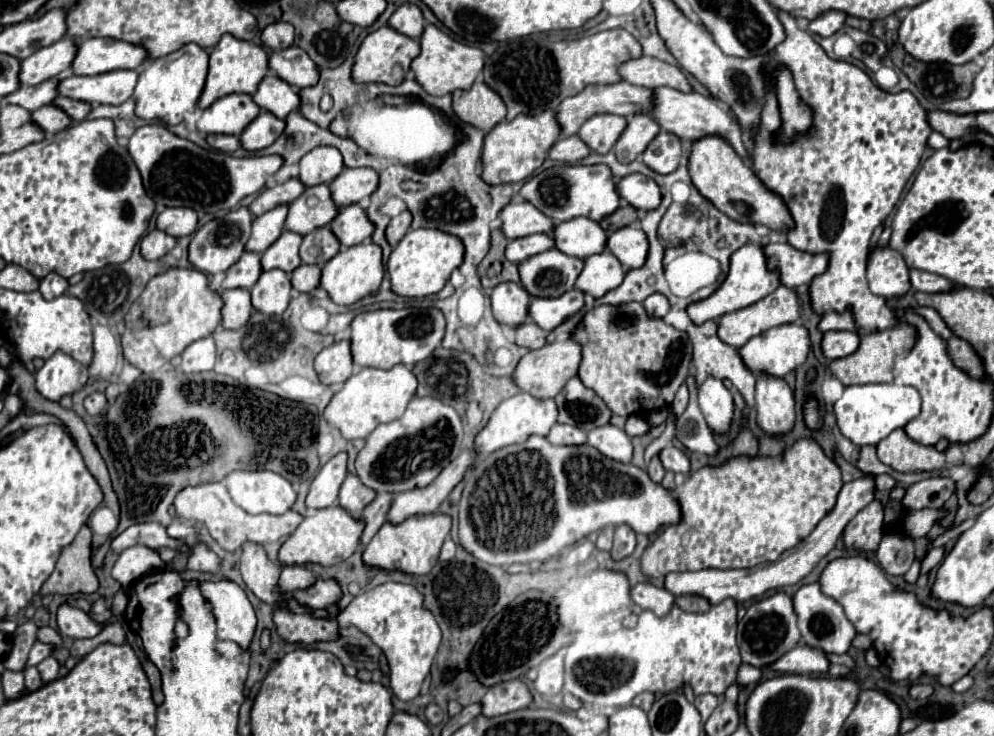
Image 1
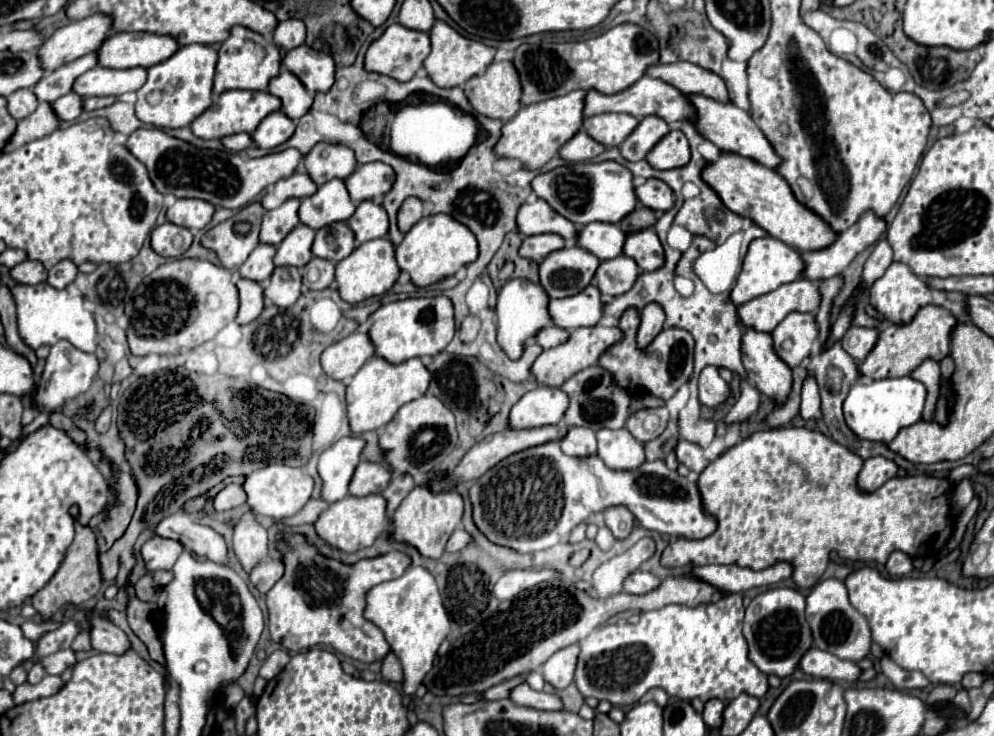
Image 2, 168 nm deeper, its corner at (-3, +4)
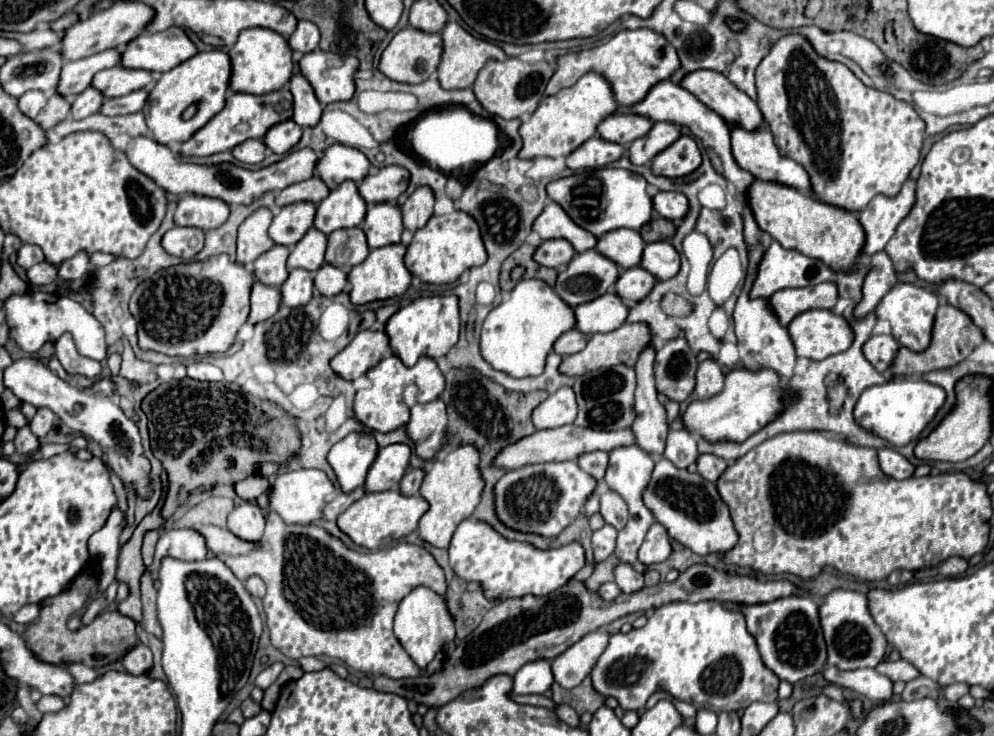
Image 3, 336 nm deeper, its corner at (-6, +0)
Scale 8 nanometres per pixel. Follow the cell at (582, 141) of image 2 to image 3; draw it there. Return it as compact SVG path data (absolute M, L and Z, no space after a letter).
M591 137L567 157L567 167L569 169L587 169L587 167L601 169L605 165L615 163L623 155L625 155L625 147L621 147L619 143L611 143L601 137Z

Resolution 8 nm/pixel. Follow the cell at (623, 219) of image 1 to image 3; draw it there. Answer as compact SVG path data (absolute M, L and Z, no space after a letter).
M655 217L639 233L641 233L645 243L655 243L655 241L671 241L675 231L677 231L677 225L673 221L663 219L663 217Z

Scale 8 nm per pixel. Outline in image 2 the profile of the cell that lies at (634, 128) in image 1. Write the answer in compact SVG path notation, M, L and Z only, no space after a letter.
M656 115L644 117L636 129L626 137L626 141L620 145L622 157L628 161L640 161L648 155L648 151L668 133L666 121L662 121Z

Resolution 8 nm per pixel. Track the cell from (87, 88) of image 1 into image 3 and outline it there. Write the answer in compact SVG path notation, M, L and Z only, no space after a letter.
M115 65L111 69L103 69L93 77L93 87L101 89L105 97L121 97L137 89L149 87L153 81L151 71L145 69L125 69Z

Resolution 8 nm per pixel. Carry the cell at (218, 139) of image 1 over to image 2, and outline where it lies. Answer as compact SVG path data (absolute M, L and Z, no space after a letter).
M236 133L236 135L228 135L220 139L222 145L230 151L244 151L248 145L252 145L252 137L248 133Z

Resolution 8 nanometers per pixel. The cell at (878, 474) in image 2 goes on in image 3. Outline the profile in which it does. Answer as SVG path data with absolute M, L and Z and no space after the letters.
M881 447L879 449L879 465L881 465L883 473L893 477L893 479L909 479L915 471L915 465L891 447Z

